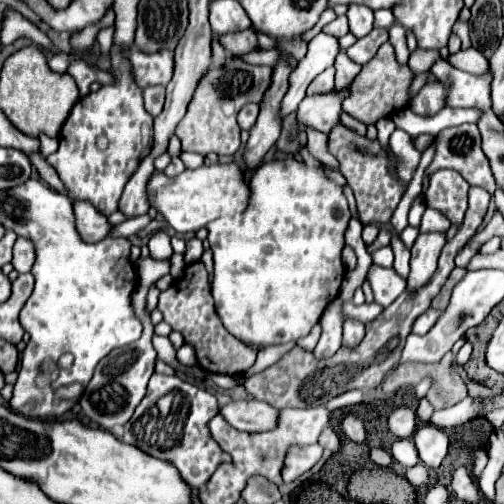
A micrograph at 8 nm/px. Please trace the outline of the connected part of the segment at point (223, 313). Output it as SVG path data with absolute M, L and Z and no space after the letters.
M292 158L262 164L254 172L254 176L250 180L250 186L252 186L252 196L250 196L250 202L248 202L244 214L238 214L238 216L232 216L232 218L216 218L214 222L210 222L206 226L208 228L208 242L210 242L210 248L214 252L212 296L214 296L214 302L216 302L216 312L220 316L222 324L226 326L226 330L228 332L236 332L236 338L240 342L256 344L256 346L274 346L274 344L296 342L298 338L302 338L302 336L306 336L310 332L310 328L320 320L324 308L340 292L340 286L342 286L342 280L344 280L344 264L342 264L340 252L344 248L344 230L346 230L348 220L350 220L350 210L348 210L346 198L342 194L342 188L338 184L330 182L324 176L324 168L316 170L316 168L310 168L308 164L298 162L298 160L292 160Z

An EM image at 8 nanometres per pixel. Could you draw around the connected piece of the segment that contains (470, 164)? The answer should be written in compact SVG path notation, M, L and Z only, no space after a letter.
M460 124L454 128L446 128L440 132L440 136L436 136L436 142L438 142L436 156L428 166L426 174L432 174L434 170L440 170L440 168L452 168L452 170L458 170L468 180L470 186L480 186L490 194L494 194L496 180L490 170L490 162L482 150L482 140L480 140L480 132L476 130L476 124Z

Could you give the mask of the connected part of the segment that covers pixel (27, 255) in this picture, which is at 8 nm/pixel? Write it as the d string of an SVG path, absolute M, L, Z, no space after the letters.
M16 238L14 242L14 258L12 258L12 266L18 274L26 274L30 272L34 264L34 250L30 246L30 242L26 242L26 238Z

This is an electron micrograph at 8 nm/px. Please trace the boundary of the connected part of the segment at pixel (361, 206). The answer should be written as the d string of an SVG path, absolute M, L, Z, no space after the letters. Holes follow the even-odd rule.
M340 120L332 126L332 130L328 134L328 152L340 162L340 172L354 192L360 222L362 224L374 224L374 222L390 224L392 214L394 214L394 210L396 210L398 202L402 200L406 186L408 186L398 176L398 164L400 164L398 156L390 154L390 150L384 148L378 142L378 138L370 140L368 136L362 136L356 130L344 126ZM392 160L394 160L394 174L390 172Z

